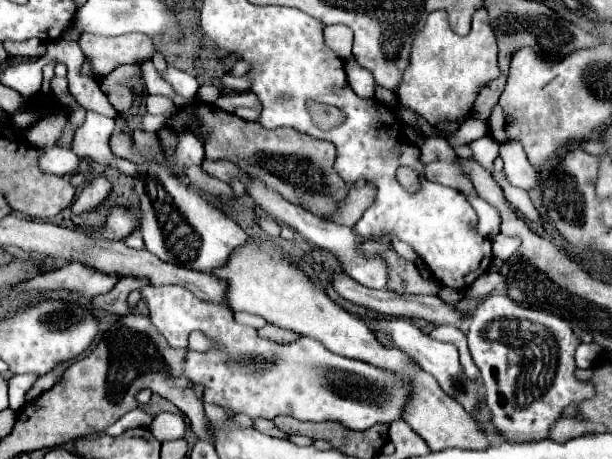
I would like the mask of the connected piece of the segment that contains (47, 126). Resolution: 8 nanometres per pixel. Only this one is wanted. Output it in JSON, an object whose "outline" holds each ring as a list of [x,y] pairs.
{"outline":[[[64,118],[40,120],[34,128],[30,128],[26,132],[26,136],[38,148],[42,148],[42,146],[54,146],[56,144],[56,134],[60,134],[60,126],[64,126]]]}

